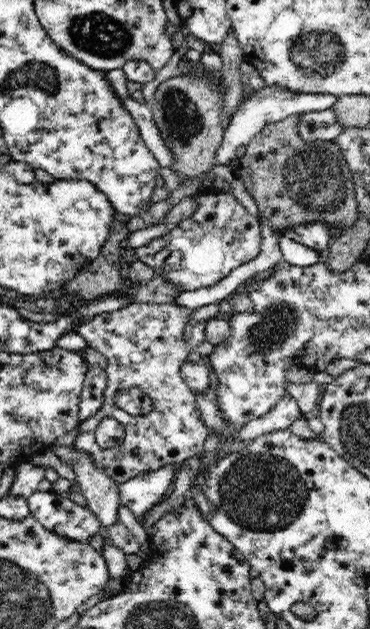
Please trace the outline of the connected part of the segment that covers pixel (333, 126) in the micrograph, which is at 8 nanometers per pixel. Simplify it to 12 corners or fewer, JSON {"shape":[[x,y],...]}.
{"shape":[[333,109],[304,113],[298,134],[308,143],[343,130]]}

